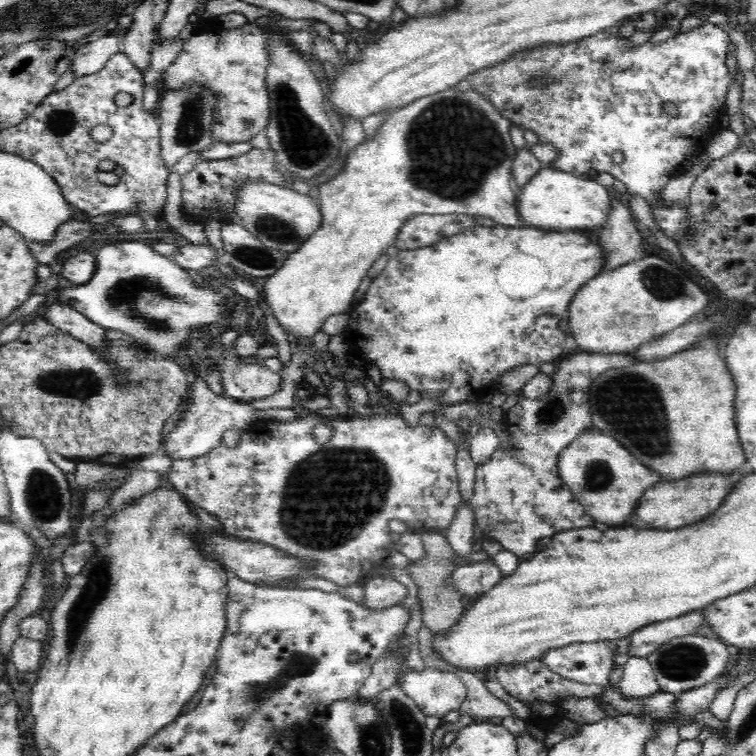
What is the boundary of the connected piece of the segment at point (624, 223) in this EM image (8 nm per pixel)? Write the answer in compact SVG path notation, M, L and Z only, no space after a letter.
M612 195L612 210L599 236L606 247L613 247L610 254L614 254L614 258L610 258L610 266L606 265L606 270L614 270L642 256L640 254L642 238L638 236L638 230L632 219L630 208Z

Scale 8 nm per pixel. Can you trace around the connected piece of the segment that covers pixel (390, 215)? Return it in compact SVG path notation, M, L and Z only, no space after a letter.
M453 87L436 92L436 94L420 97L413 100L406 106L399 107L398 110L391 111L384 117L384 122L378 129L378 134L372 142L366 144L358 144L348 156L348 162L344 166L344 170L330 182L320 185L320 196L318 196L318 210L322 213L322 224L314 234L307 238L303 245L298 248L296 253L288 254L284 264L272 275L267 277L261 292L262 299L272 309L274 318L278 320L280 326L292 334L296 339L313 338L314 335L322 330L324 320L332 314L342 314L349 310L356 290L360 288L362 278L366 276L366 272L370 270L370 266L374 264L374 260L382 254L384 248L388 248L392 242L395 242L398 231L404 226L405 222L418 215L445 215L445 214L467 214L474 216L490 217L497 223L504 223L506 226L523 226L522 220L517 216L517 210L513 203L514 190L510 187L510 177L514 157L517 156L517 148L512 145L509 128L512 122L506 119L502 112L498 112L496 106L493 105L492 99L488 95L484 95L478 89L471 89L468 92L460 93L455 91Z

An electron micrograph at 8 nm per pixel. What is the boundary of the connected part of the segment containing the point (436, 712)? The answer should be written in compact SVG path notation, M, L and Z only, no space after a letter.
M425 667L418 672L408 669L399 686L427 716L442 718L450 710L458 710L466 700L466 685L454 673Z

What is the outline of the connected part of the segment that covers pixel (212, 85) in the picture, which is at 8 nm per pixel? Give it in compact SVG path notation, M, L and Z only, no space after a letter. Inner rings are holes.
M247 22L235 29L209 25L200 29L189 39L183 40L183 48L178 54L178 58L164 69L164 86L166 86L166 90L172 90L189 87L194 83L206 85L212 93L220 96L217 99L216 108L214 108L216 118L214 118L214 126L212 126L212 135L215 137L215 141L248 142L254 136L263 133L268 120L270 120L270 97L266 88L267 60L266 49L263 48L263 32L255 23ZM244 120L249 120L252 123L246 125Z

